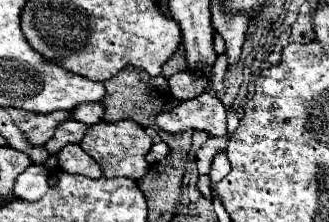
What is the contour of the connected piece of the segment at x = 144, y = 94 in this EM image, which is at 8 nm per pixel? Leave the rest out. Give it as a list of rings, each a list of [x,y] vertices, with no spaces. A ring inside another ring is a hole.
[[[131,65],[127,69],[121,69],[117,75],[113,75],[103,85],[107,89],[107,93],[105,93],[103,101],[101,101],[103,111],[105,111],[103,119],[109,121],[109,123],[115,123],[115,121],[121,121],[121,119],[131,119],[131,121],[139,123],[141,127],[157,129],[157,125],[153,121],[155,115],[161,113],[161,111],[169,111],[175,105],[179,105],[170,95],[160,95],[155,93],[155,91],[151,91],[149,73],[145,69],[137,69],[137,67],[131,67]]]

